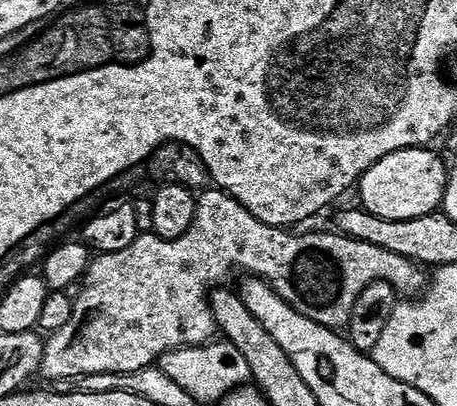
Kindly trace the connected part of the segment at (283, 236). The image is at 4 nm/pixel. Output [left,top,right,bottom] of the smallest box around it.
[41,188,424,380]

